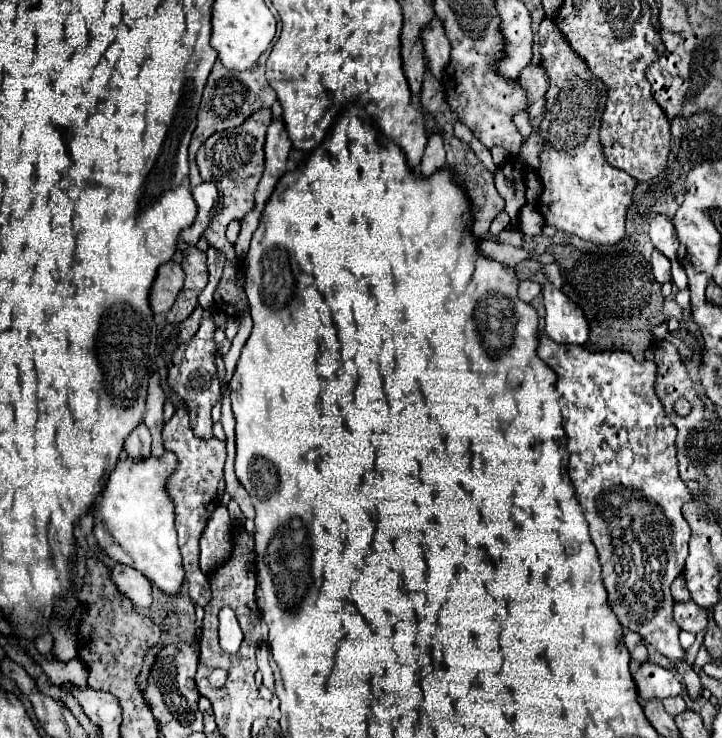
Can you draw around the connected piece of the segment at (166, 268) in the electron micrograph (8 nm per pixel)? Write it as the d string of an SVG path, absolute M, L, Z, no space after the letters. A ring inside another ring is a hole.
M167 262L159 268L157 278L151 288L151 308L153 312L169 312L173 302L177 300L177 294L181 292L181 286L185 284L185 272L179 262Z

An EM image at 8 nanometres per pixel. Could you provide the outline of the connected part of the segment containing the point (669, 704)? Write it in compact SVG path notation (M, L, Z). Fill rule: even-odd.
M675 696L675 698L665 698L663 700L663 706L665 706L665 710L671 714L671 716L677 716L677 714L681 714L687 706L685 706L685 700L681 698L681 696Z

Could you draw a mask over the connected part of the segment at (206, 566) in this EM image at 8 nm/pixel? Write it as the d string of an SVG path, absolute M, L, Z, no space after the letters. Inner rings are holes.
M217 506L201 536L199 564L207 576L209 576L209 570L217 566L217 562L225 562L225 558L229 556L229 526L231 526L231 520L229 520L227 508Z

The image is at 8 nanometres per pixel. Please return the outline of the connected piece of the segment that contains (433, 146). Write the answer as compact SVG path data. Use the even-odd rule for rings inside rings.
M433 134L427 142L427 148L425 148L425 154L423 154L423 160L419 164L419 172L421 176L429 178L433 172L441 170L445 166L445 148L443 148L443 138L441 134Z

